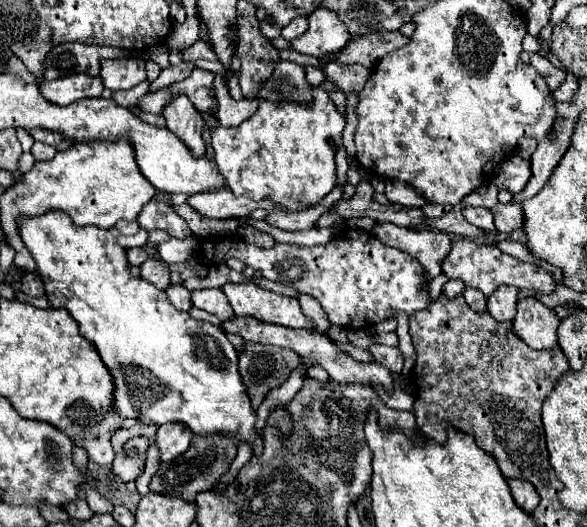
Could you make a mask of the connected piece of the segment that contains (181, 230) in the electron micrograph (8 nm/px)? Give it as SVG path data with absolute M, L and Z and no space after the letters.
M156 200L144 206L144 210L138 216L138 224L146 230L154 230L154 228L168 230L174 238L184 238L190 234L184 218L180 218L174 212L174 208L168 206L166 202L156 202Z

